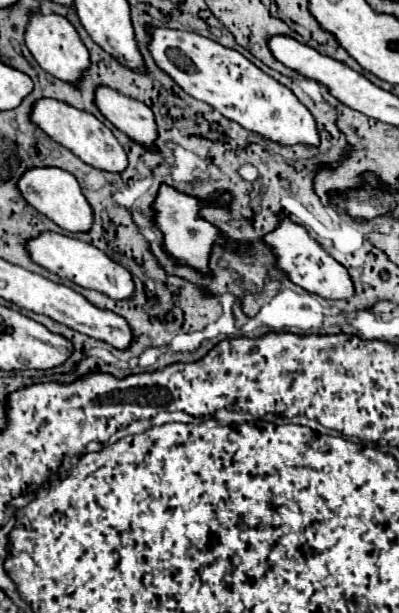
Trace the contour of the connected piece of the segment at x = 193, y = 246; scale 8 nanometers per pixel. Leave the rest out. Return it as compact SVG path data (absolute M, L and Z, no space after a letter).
M164 185L160 189L160 195L154 201L154 209L156 209L156 225L164 233L164 249L168 249L168 253L172 253L176 261L188 263L188 265L196 267L198 271L208 273L208 257L210 257L212 245L224 243L224 237L212 223L198 219L198 211L200 211L198 199L194 199L190 195L182 195L176 189Z

